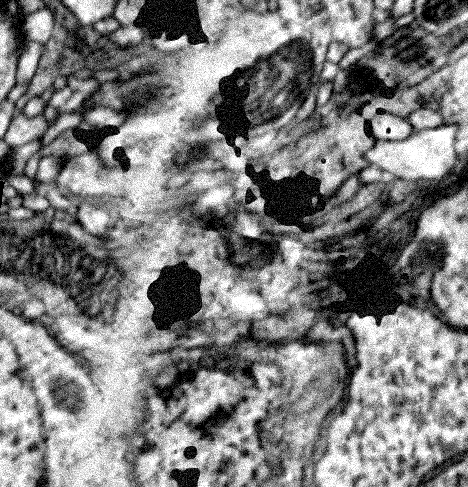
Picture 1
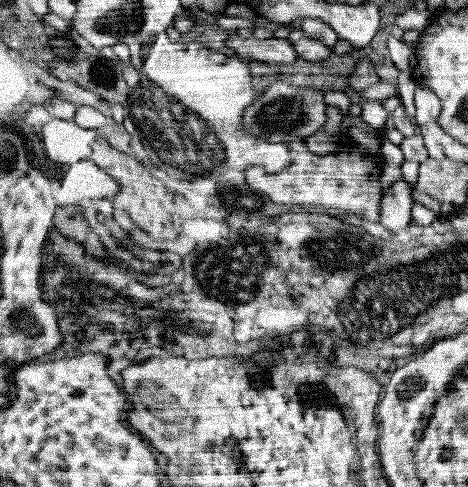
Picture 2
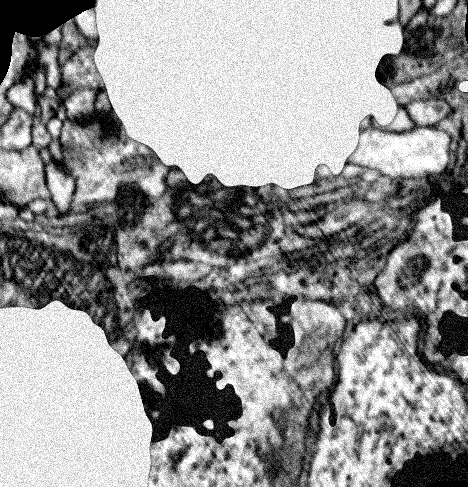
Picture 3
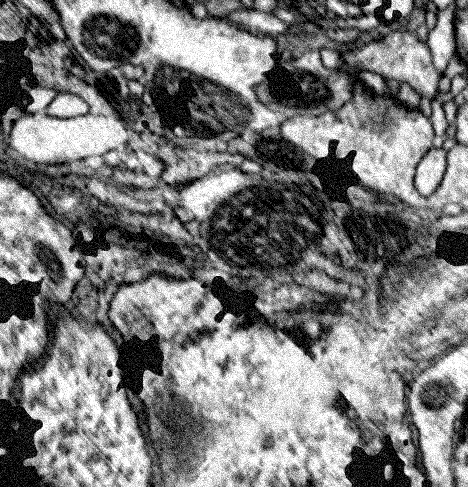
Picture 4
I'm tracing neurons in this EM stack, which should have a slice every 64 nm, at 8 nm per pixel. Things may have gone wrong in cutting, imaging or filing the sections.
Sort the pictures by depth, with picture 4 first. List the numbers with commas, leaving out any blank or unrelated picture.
4, 3, 2, 1

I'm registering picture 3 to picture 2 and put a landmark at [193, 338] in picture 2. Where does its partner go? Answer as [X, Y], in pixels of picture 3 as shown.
[276, 288]

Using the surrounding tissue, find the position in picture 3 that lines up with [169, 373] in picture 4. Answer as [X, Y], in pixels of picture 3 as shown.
[293, 378]

